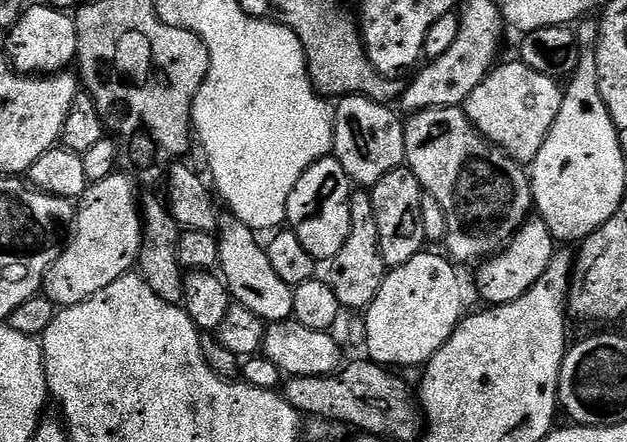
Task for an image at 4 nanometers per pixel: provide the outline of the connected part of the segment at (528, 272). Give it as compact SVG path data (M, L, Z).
M530 219L521 226L521 230L514 236L513 240L495 256L487 261L480 262L477 273L477 289L481 297L490 306L506 305L519 295L531 291L535 283L539 283L539 275L547 271L555 252L555 239L547 227L539 219Z

